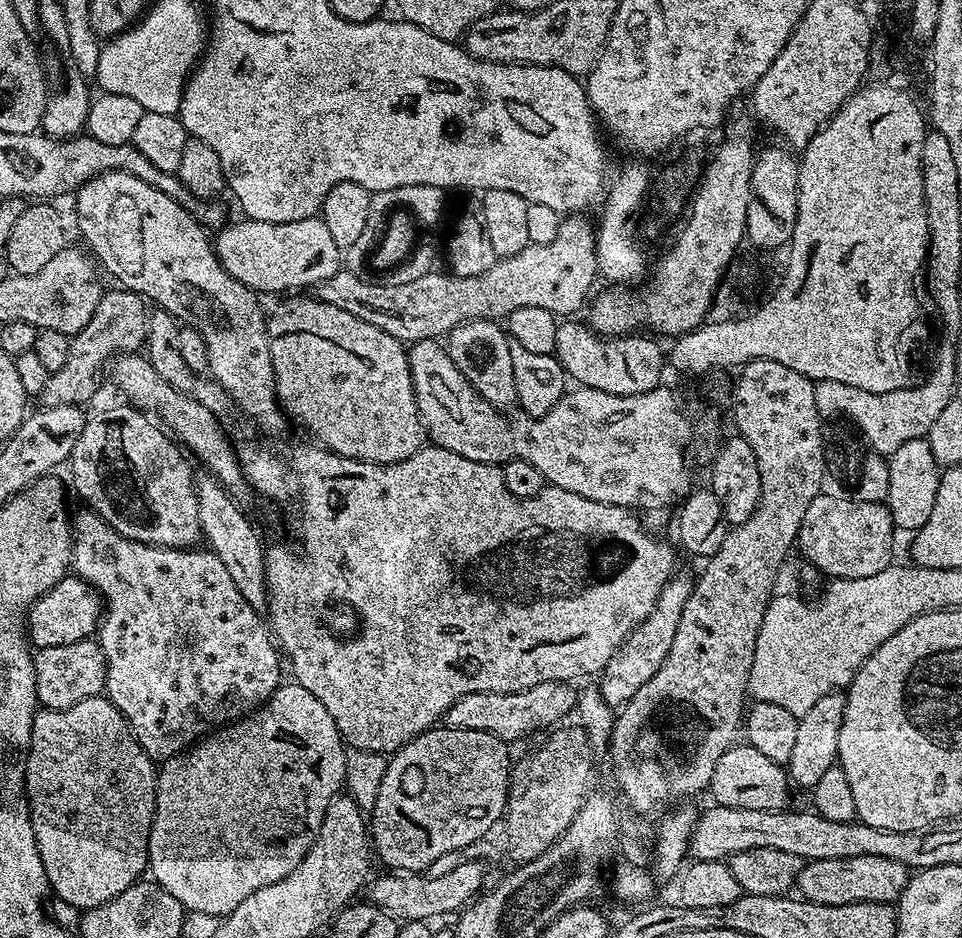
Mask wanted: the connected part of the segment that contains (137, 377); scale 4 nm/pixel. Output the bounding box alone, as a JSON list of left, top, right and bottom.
[110,355,250,498]

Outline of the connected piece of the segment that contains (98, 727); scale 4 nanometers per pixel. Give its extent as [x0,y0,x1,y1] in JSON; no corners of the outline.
[24,695,157,910]

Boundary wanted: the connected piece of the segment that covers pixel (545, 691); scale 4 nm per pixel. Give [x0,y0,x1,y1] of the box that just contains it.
[442,680,577,742]

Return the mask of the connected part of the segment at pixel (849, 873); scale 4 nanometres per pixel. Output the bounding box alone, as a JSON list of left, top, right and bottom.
[795,856,910,906]

